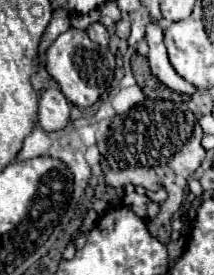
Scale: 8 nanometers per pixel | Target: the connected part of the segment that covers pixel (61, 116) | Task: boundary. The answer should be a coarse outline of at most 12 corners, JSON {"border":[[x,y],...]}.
{"border":[[58,88],[38,100],[38,124],[46,132],[70,120],[70,106]]}

